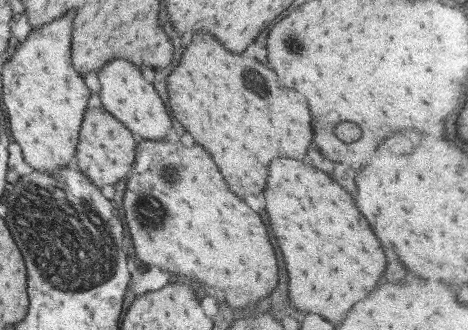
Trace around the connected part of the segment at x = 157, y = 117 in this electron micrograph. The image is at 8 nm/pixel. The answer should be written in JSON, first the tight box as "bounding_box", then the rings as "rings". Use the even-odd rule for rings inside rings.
{"bounding_box":[99,61,171,139],"rings":[[[111,61],[99,73],[101,81],[101,103],[103,107],[117,117],[119,121],[133,134],[141,135],[143,139],[163,139],[171,129],[171,119],[163,105],[163,99],[157,95],[153,85],[143,79],[141,71],[129,61]]]}

